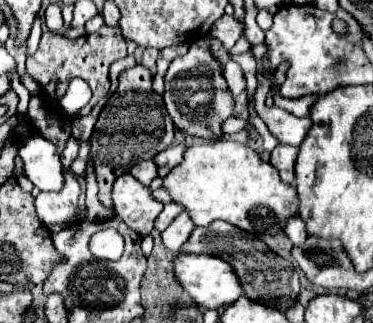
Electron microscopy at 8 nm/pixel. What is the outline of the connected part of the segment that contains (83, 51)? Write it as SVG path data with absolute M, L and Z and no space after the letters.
M101 26L97 32L85 34L77 40L67 40L61 34L45 32L41 36L39 50L27 58L27 72L39 82L41 94L45 98L43 102L45 102L47 110L51 110L51 112L55 112L55 100L59 100L65 94L69 80L75 76L83 78L93 90L93 98L89 100L89 104L79 114L79 116L85 116L99 102L99 98L103 98L107 94L107 90L109 90L109 66L123 56L127 56L127 44L121 38L119 30L111 30L109 26Z

